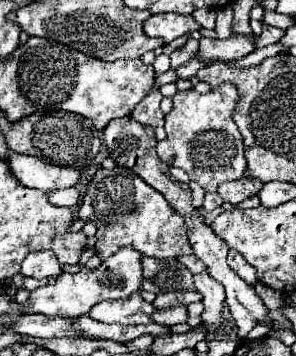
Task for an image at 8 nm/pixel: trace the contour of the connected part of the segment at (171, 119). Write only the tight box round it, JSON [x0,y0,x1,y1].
[156,84,246,192]

